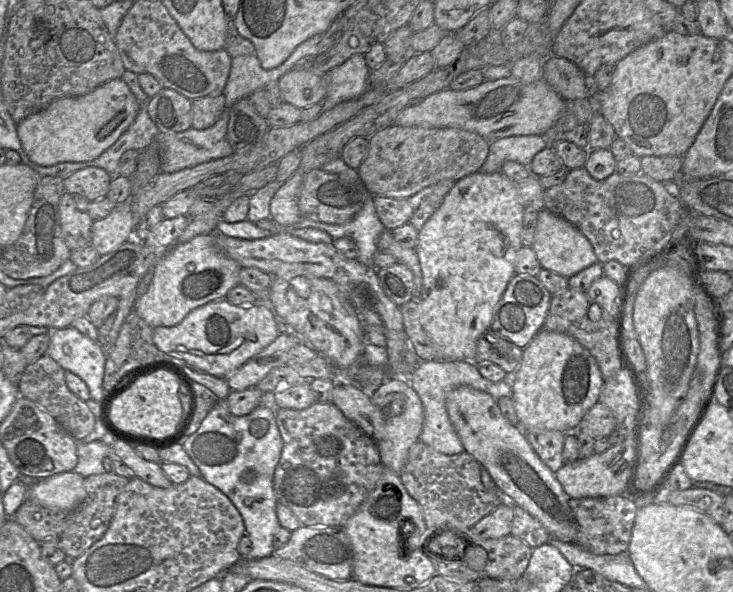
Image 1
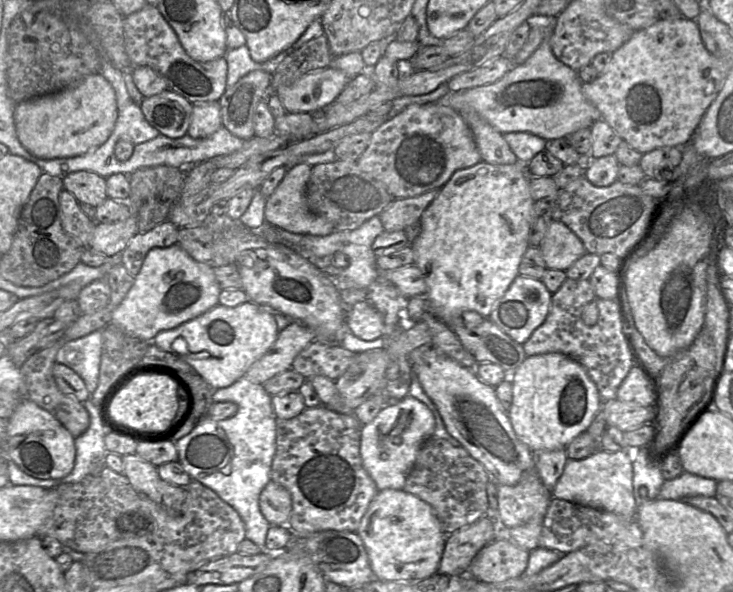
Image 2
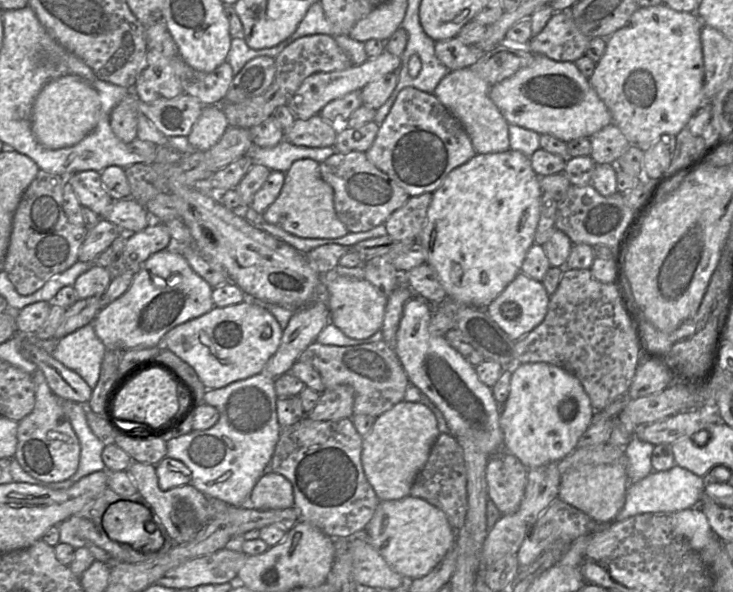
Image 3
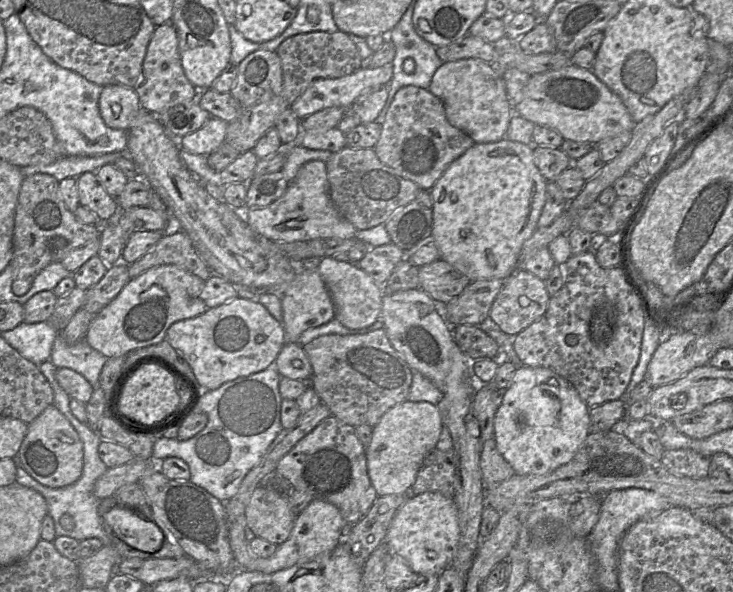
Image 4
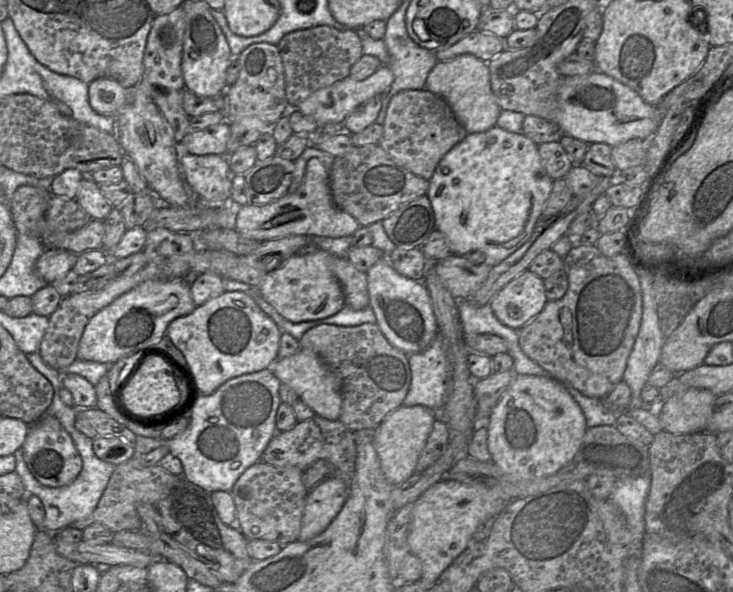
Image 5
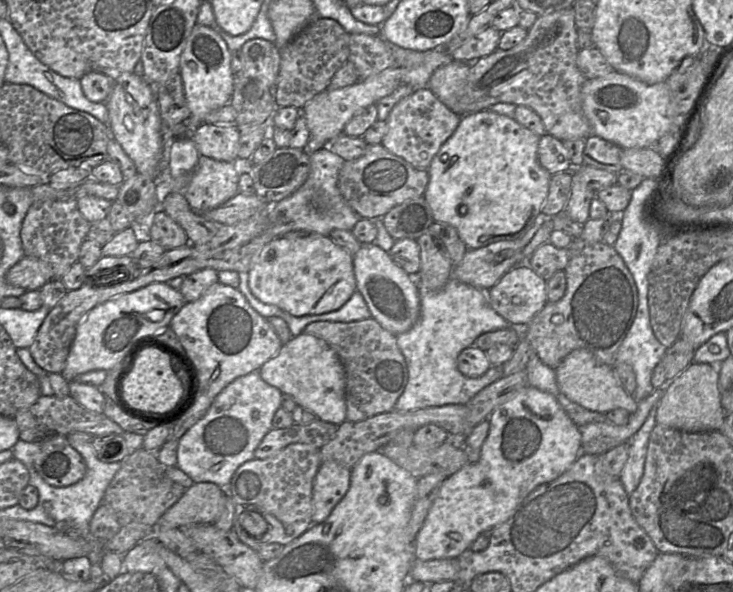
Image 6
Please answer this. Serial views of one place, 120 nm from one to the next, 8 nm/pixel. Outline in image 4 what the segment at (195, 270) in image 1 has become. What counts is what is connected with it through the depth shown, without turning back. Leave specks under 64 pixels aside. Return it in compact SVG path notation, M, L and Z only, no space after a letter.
M176 265L152 267L130 279L120 293L95 315L85 340L108 359L126 357L137 349L160 343L173 323L194 318L208 309L200 297L204 284L203 279Z

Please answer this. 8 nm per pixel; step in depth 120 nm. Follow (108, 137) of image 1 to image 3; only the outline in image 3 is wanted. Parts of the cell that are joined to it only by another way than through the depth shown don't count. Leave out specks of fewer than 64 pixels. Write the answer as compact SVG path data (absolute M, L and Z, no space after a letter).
M64 75L48 82L36 97L32 107L32 132L41 145L57 150L74 146L97 126L100 99L90 83L76 75Z

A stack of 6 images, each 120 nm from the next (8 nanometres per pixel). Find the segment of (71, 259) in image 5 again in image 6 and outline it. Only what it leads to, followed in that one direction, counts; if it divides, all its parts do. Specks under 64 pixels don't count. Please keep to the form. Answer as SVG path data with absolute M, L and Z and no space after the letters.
M24 256L6 274L6 282L26 291L39 290L53 279L50 265L36 257Z

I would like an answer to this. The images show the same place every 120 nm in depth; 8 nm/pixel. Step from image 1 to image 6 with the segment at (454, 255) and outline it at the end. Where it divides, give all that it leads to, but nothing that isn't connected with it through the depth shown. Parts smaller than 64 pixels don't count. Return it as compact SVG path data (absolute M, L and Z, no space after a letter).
M490 109L463 116L455 132L441 146L428 167L429 181L423 197L431 209L434 221L453 226L469 250L484 247L498 241L522 238L542 218L541 209L547 198L550 186L551 174L541 166L538 160L539 141L540 136L520 125L513 117L498 114Z

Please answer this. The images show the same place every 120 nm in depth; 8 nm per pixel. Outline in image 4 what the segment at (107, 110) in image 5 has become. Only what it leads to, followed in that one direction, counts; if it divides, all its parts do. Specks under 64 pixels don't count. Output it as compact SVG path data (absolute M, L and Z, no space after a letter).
M122 85L104 86L98 105L100 115L108 127L125 131L128 131L141 108L135 90Z

